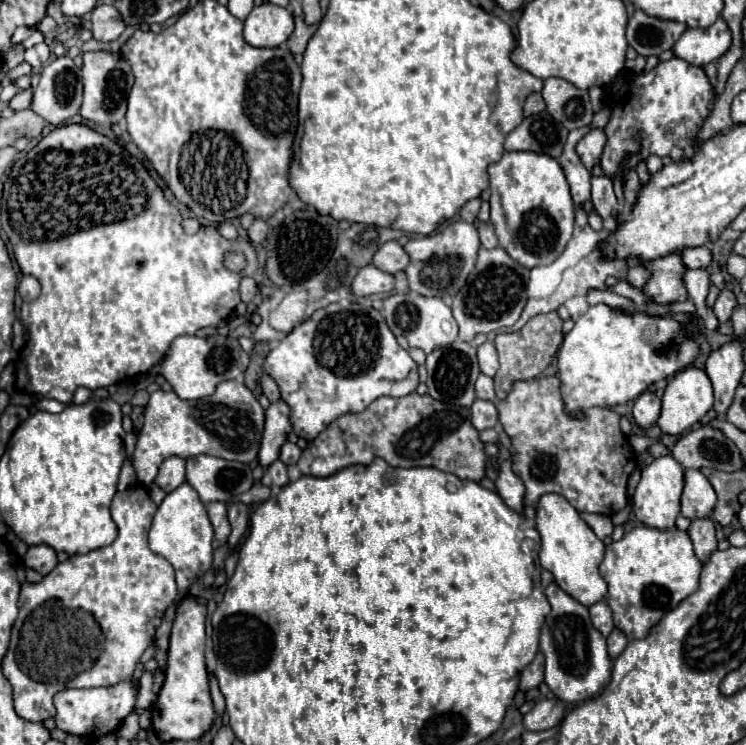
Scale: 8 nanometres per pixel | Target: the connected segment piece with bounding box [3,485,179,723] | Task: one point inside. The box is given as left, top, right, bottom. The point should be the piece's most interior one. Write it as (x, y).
(86, 624)

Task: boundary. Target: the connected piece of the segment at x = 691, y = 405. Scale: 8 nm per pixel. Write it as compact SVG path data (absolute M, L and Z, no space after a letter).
M687 367L683 371L679 371L665 387L665 395L663 395L663 409L661 409L661 417L657 421L657 425L661 427L663 433L669 435L681 435L683 431L691 429L695 423L699 423L705 413L713 407L713 387L711 387L711 379L707 377L705 371L697 369L697 367Z

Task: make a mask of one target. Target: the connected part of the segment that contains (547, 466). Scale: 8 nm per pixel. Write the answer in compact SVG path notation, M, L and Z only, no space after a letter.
M557 377L517 381L513 385L513 391L503 401L497 401L497 409L499 421L515 447L513 471L525 485L527 505L537 505L539 499L547 493L563 495L577 511L599 515L615 515L627 505L627 479L635 469L635 453L631 451L627 437L621 433L619 415L613 409L591 407L585 411L583 419L571 419L563 411Z

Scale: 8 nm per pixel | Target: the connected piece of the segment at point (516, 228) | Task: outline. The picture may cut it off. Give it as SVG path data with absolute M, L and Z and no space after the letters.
M513 151L489 165L491 223L499 245L525 269L553 263L573 235L575 207L559 163L543 153Z

